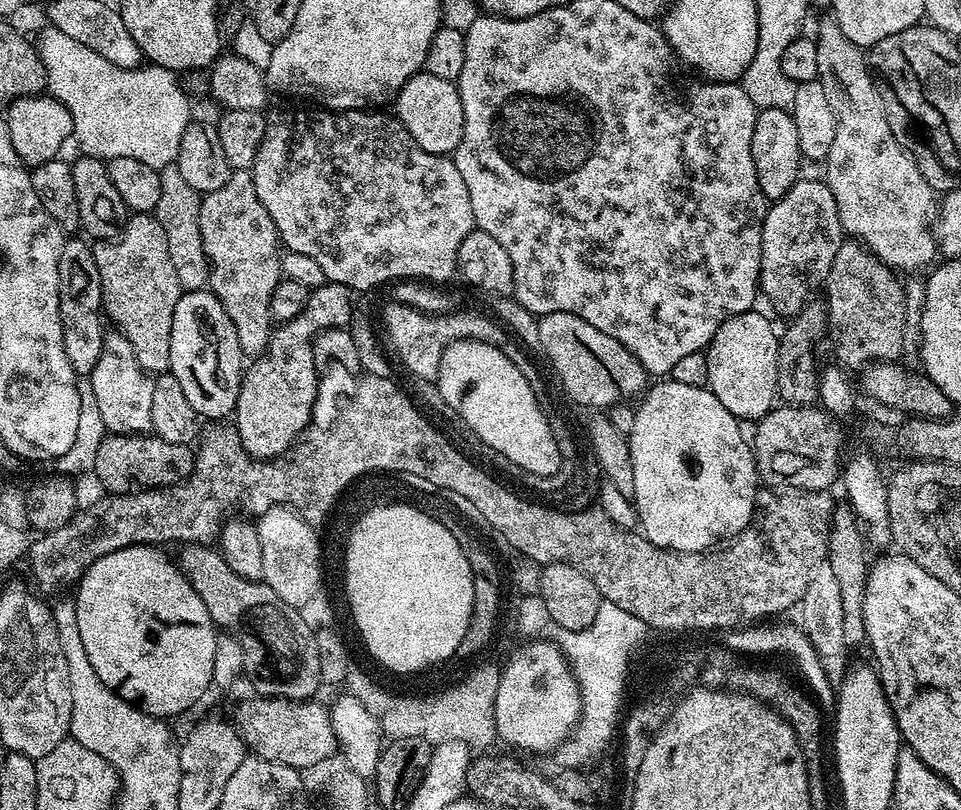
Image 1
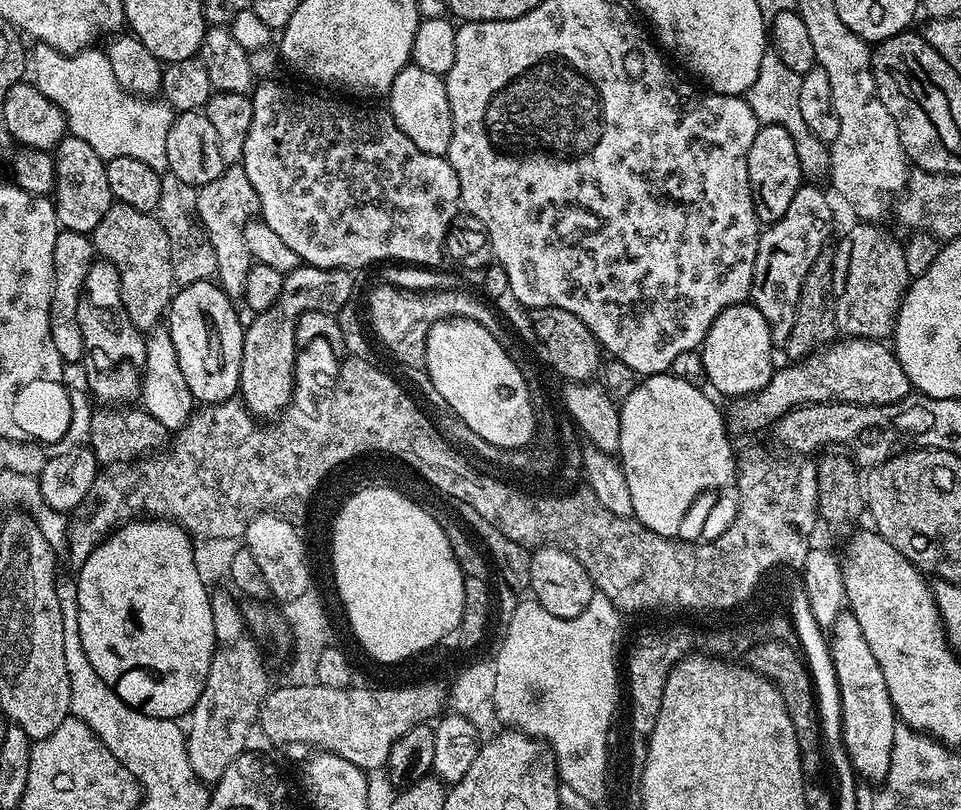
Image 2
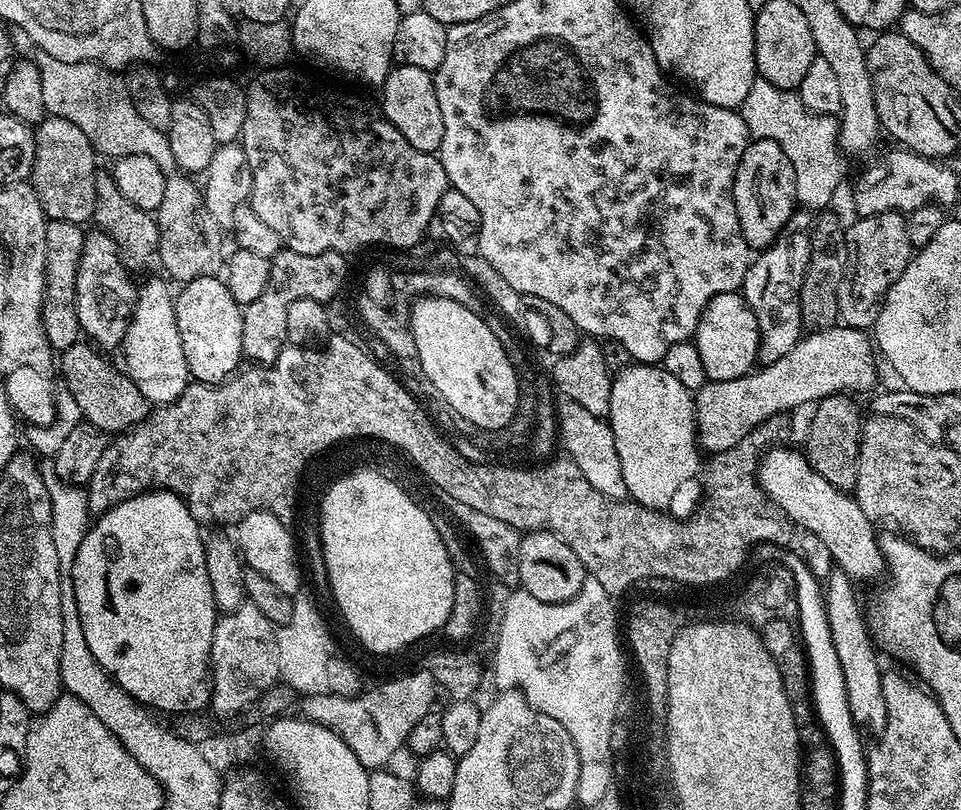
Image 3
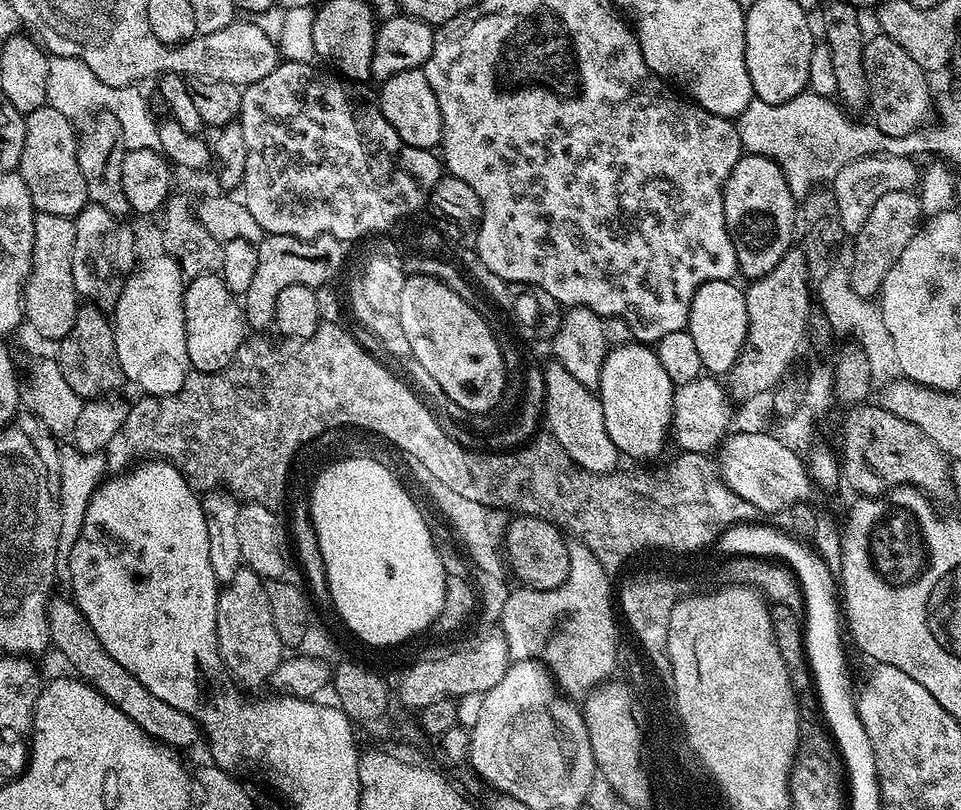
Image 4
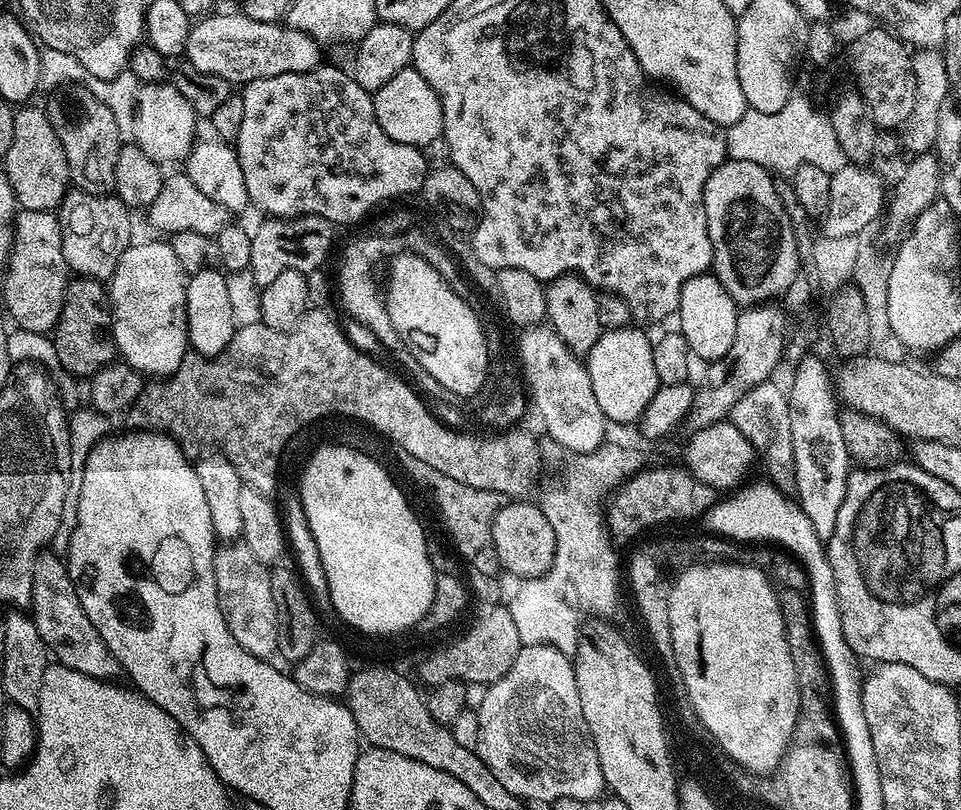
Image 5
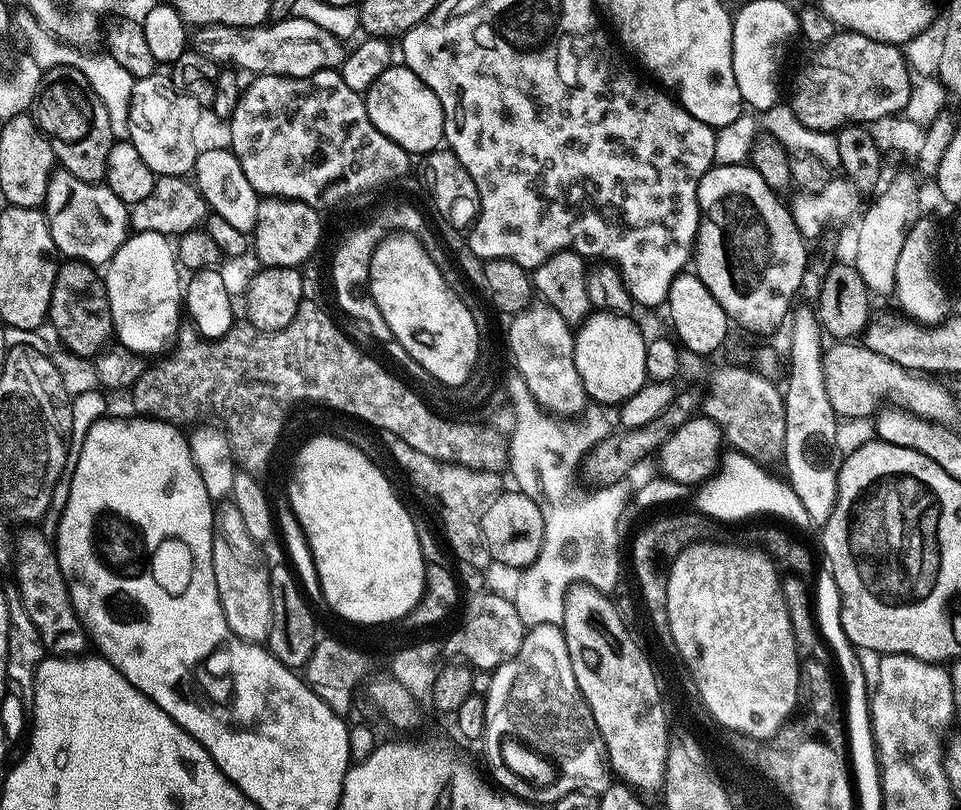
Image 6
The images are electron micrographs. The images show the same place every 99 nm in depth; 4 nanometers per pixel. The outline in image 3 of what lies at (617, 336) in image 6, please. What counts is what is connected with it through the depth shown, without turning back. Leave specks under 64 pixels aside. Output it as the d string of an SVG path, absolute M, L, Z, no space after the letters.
M633 362L615 373L606 419L612 427L614 446L618 446L618 462L622 462L628 496L647 508L667 509L680 487L702 468L693 393L664 367Z

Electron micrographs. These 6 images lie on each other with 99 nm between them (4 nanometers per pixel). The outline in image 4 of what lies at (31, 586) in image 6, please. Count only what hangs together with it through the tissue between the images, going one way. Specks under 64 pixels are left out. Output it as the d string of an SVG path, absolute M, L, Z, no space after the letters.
M53 597L48 606L48 636L51 645L60 652L61 656L70 664L70 669L79 679L98 689L106 699L118 706L131 721L139 726L144 733L167 747L176 750L188 748L202 738L202 729L188 714L177 710L174 706L162 702L138 678L124 666L119 666L114 658L107 654L105 647L94 634L94 630L85 620L75 601L67 597Z

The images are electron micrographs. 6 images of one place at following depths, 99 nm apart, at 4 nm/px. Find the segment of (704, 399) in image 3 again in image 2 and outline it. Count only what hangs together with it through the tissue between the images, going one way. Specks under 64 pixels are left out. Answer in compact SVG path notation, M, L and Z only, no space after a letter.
M840 338L803 360L785 365L773 371L770 382L761 392L731 401L731 423L733 420L740 428L771 429L791 408L800 408L803 404L893 404L913 391L895 351L879 340Z

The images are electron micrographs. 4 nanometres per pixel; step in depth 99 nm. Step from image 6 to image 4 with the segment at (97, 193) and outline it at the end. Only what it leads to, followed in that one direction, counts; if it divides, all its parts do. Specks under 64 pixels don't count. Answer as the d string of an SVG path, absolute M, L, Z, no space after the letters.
M89 202L74 218L74 286L77 297L96 308L115 309L128 275L137 267L136 236L119 216Z

